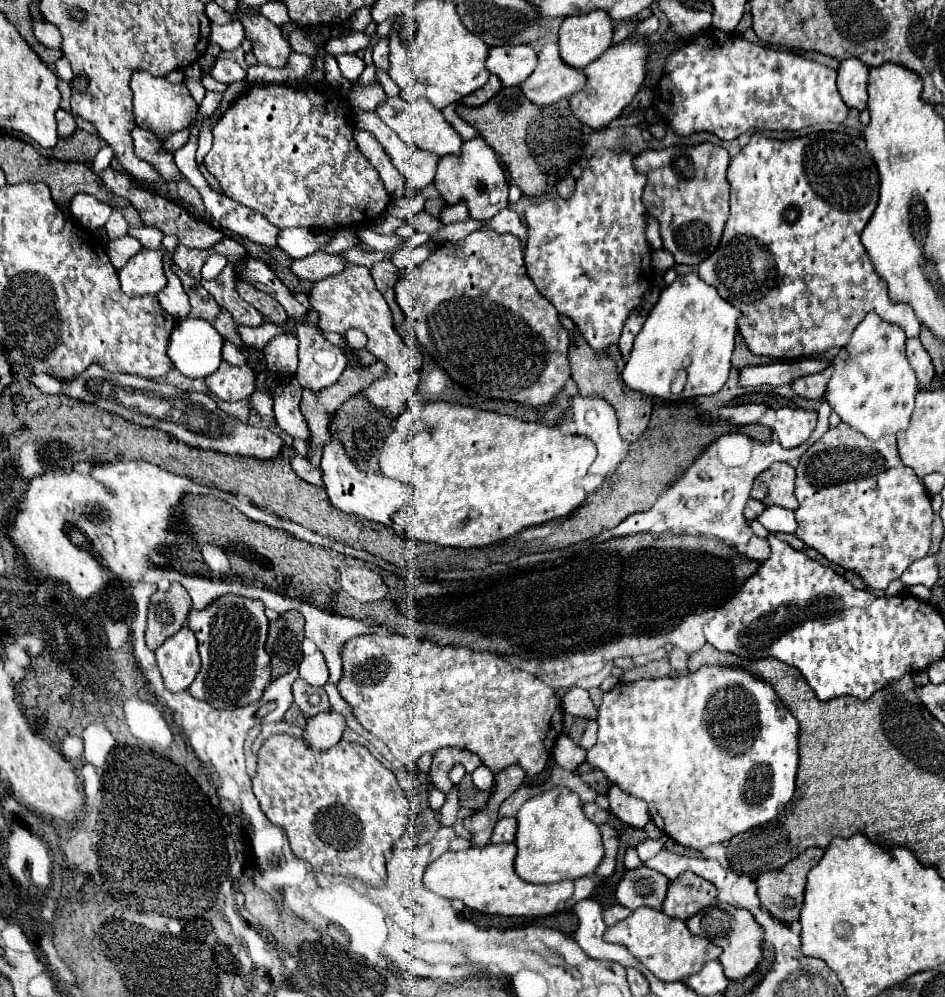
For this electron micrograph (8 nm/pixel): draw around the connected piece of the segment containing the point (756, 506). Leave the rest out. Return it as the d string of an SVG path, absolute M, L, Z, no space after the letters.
M749 499L747 501L747 505L745 505L745 511L743 511L743 515L745 515L745 519L747 521L753 521L753 519L757 519L759 515L761 515L761 511L765 509L765 505L761 503L761 501L757 501L757 499Z

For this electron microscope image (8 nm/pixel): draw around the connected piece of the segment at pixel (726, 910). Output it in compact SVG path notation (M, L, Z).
M713 901L707 909L701 909L699 913L695 913L693 917L687 919L687 927L691 933L701 935L705 939L709 939L711 943L719 945L723 949L719 961L723 965L725 977L729 981L737 981L747 977L759 963L761 959L761 941L763 941L763 929L757 925L755 917L745 911L745 909L737 909L729 903L721 903L721 901Z

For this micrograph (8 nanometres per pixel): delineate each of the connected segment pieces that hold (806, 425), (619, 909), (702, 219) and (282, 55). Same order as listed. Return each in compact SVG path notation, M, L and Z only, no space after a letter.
M783 407L777 411L777 421L773 425L773 431L777 435L777 441L785 449L793 449L809 439L815 425L817 425L817 411L801 407L797 409Z
M613 905L613 907L609 907L609 909L603 911L603 921L605 921L607 925L615 925L615 923L623 921L629 913L631 913L631 911L629 911L627 907L623 907L623 905Z
M711 143L645 151L635 157L635 167L647 173L643 201L659 221L663 249L675 257L675 263L697 267L717 249L729 215L729 183L725 179L727 165L727 151Z
M237 3L237 13L245 29L245 37L253 43L253 53L259 63L271 67L283 67L291 55L291 45L281 35L281 29L267 21L257 7L247 7Z

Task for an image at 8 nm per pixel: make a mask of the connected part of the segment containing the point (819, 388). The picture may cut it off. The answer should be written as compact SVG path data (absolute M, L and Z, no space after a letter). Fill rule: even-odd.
M825 369L821 373L813 373L813 375L807 375L807 377L799 377L791 383L793 391L799 395L799 397L805 397L805 399L821 399L827 391L827 381L831 379L831 369Z

